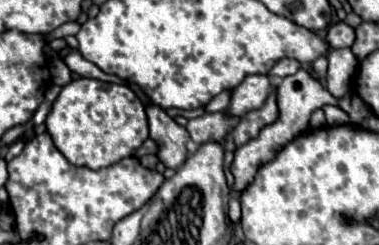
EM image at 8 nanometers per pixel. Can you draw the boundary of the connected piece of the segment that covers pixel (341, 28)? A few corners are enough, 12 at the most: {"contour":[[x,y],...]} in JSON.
{"contour":[[345,23],[331,25],[325,35],[329,53],[351,47],[355,35]]}

